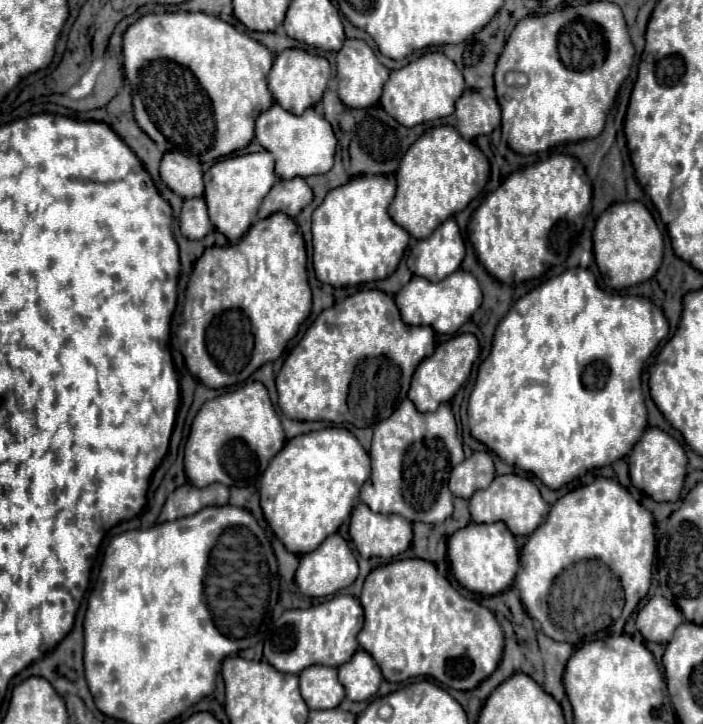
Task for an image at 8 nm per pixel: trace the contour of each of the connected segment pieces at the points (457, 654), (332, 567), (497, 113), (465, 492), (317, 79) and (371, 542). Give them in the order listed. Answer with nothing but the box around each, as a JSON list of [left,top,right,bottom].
[[357,560,503,690],[295,534,357,596],[455,92,501,140],[449,452,495,498],[267,48,331,116],[349,504,411,558]]

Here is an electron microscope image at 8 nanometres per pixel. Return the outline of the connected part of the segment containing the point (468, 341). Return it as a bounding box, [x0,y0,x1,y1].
[409,334,479,412]

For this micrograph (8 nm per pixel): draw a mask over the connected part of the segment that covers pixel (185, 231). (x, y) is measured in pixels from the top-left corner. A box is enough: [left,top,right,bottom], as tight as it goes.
[179,198,213,240]

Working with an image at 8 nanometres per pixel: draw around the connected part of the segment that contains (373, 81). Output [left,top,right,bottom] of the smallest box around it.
[337,40,389,108]

